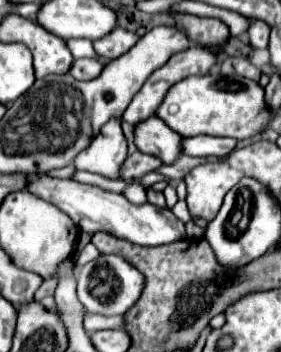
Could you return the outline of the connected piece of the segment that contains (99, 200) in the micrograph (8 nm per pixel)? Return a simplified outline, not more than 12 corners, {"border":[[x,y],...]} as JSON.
{"border":[[48,176],[28,190],[84,232],[140,246],[186,238],[168,210]]}

